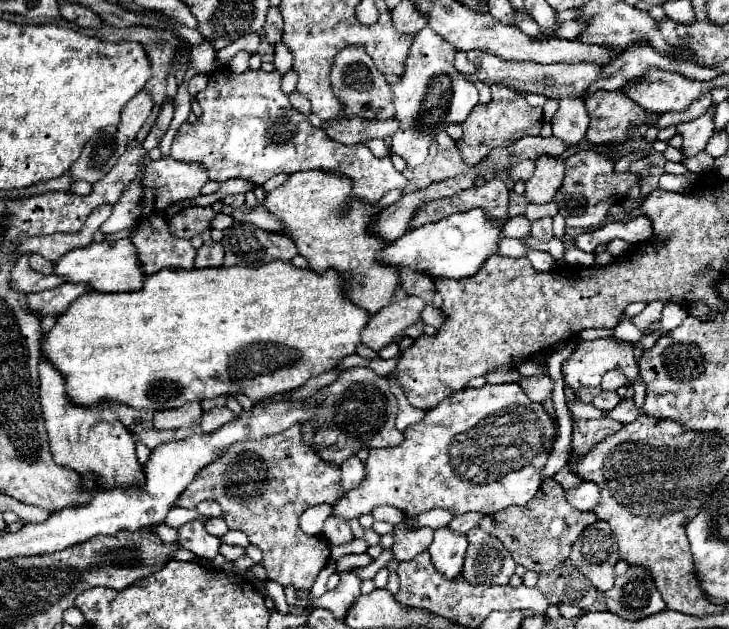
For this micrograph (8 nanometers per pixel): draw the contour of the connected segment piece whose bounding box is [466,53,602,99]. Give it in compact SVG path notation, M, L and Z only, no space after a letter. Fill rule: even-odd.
M484 53L476 73L466 75L466 79L470 79L470 83L484 83L484 85L502 83L520 95L538 93L538 95L552 97L552 99L566 99L566 97L582 97L586 87L590 83L594 83L594 79L600 75L600 71L602 71L602 67L594 67L594 63L542 65L542 63L532 63L532 61L506 61L506 59L498 59L496 55Z

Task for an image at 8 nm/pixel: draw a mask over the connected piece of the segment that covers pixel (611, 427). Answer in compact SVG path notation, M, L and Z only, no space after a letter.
M610 417L600 419L588 419L588 421L574 421L572 427L572 443L570 443L570 459L578 455L586 455L594 445L598 445L602 439L614 435L622 429L624 423L614 421Z

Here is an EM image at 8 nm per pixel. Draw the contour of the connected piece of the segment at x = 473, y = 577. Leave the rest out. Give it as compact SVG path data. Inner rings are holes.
M480 527L468 531L468 551L462 569L466 581L506 585L514 569L516 563L500 539Z

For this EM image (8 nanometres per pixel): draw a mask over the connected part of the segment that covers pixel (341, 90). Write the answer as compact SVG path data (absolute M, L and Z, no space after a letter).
M346 47L340 51L340 55L334 59L332 65L332 89L334 95L342 103L342 113L336 119L352 119L362 117L366 121L374 119L390 119L394 115L394 105L390 99L390 89L382 73L376 71L374 61L364 53L362 47Z

